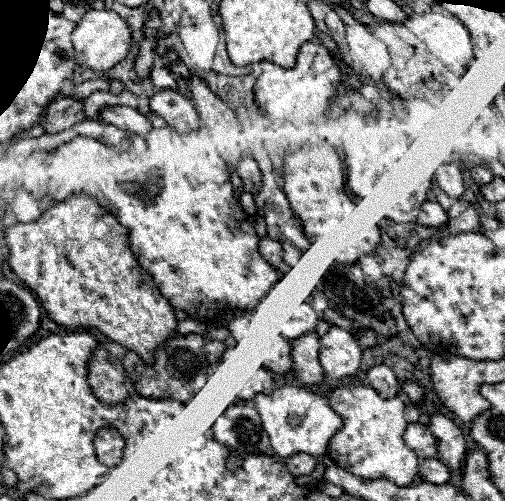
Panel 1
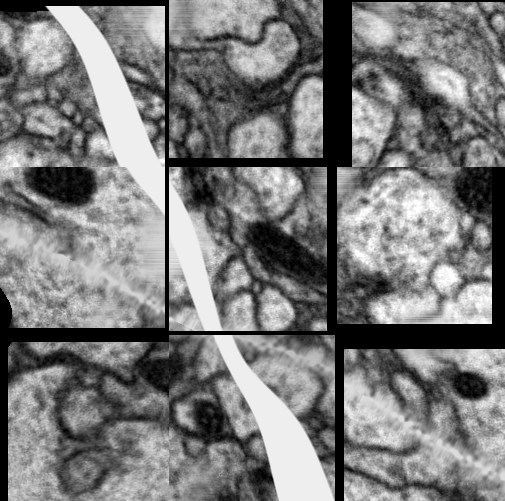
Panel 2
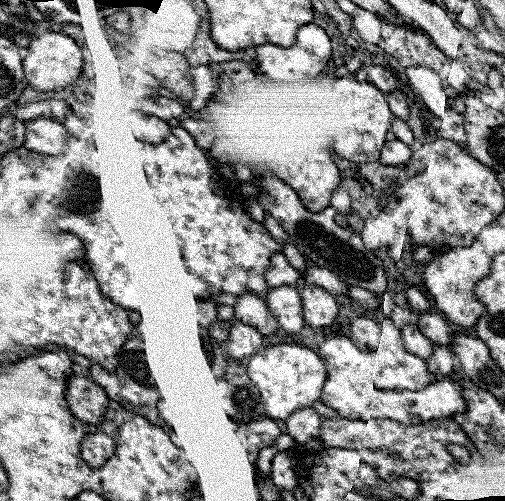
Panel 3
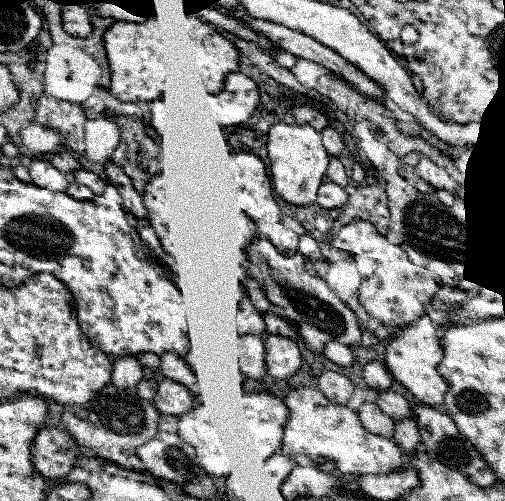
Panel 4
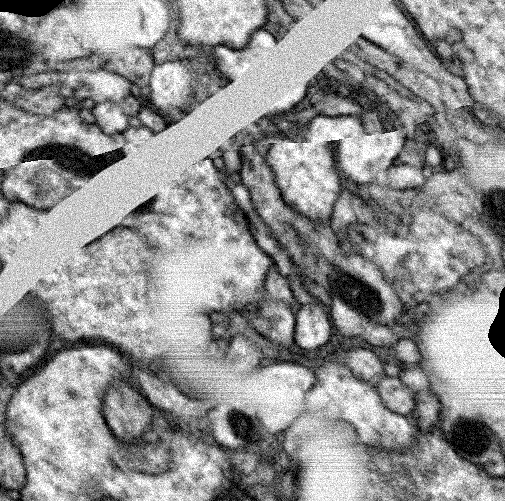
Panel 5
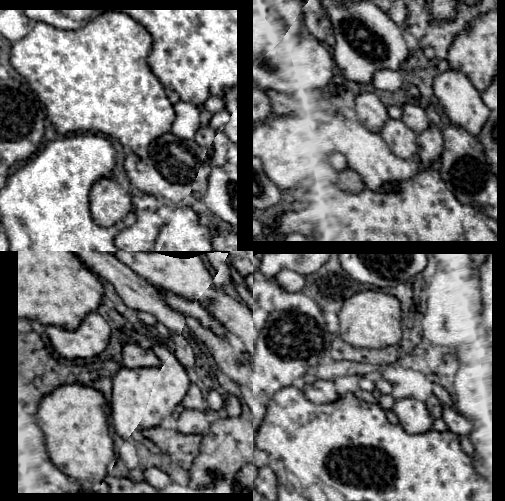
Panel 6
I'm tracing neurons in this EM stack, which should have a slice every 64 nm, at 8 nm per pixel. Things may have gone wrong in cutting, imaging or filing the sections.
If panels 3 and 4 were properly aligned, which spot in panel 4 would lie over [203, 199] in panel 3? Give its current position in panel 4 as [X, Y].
[126, 260]

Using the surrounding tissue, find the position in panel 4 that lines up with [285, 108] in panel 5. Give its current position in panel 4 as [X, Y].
[243, 117]

